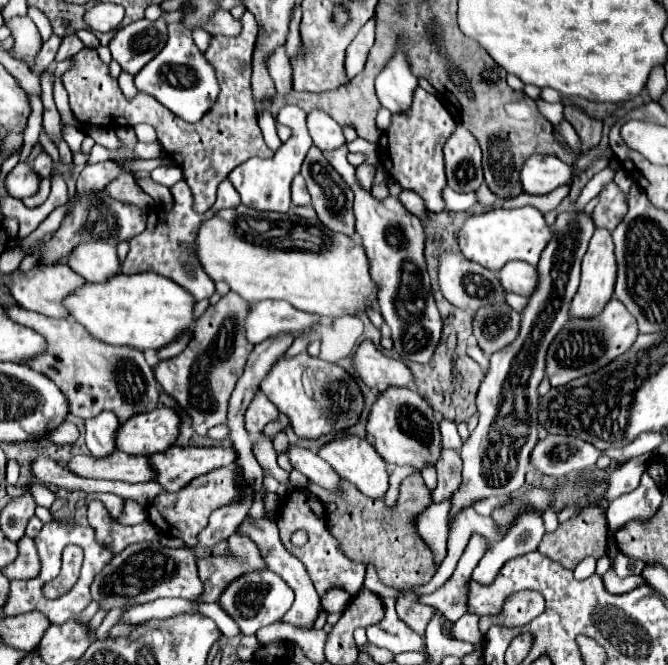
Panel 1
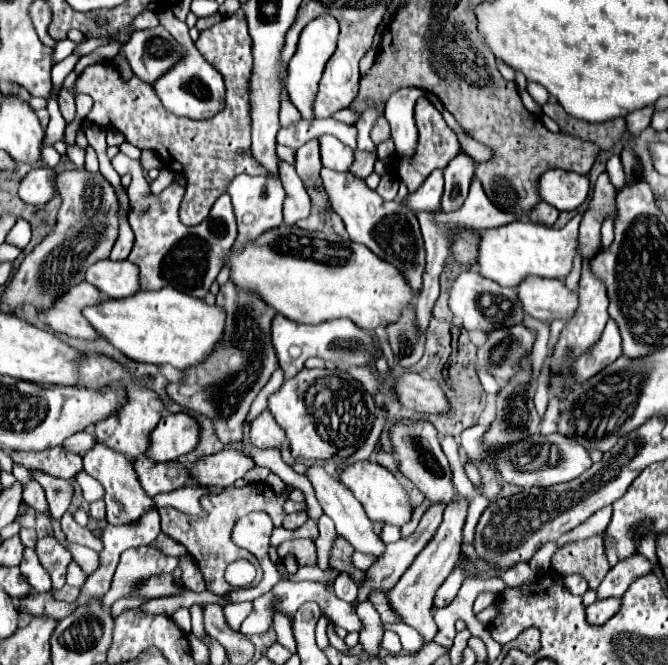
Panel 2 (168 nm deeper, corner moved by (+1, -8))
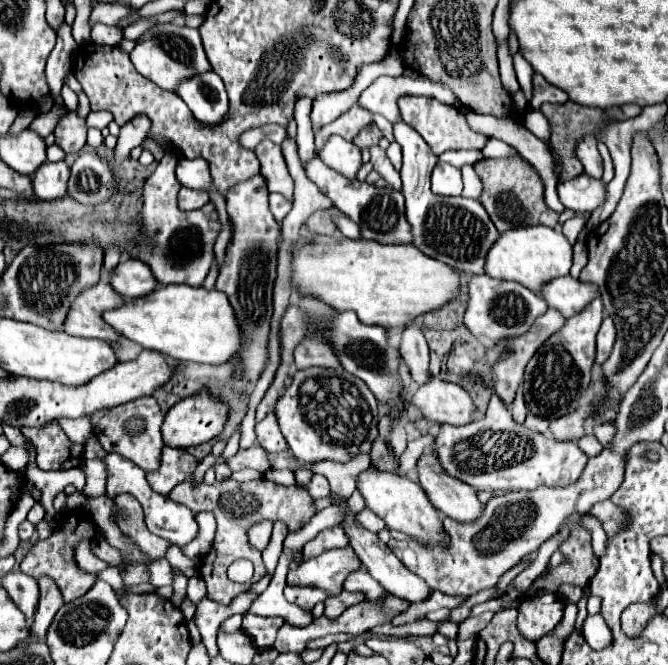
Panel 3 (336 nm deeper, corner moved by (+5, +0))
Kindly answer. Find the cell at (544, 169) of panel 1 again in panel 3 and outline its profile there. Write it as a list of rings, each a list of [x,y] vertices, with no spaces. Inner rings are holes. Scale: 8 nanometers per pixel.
[[[580,174],[572,180],[558,182],[558,196],[566,208],[586,214],[604,202],[606,186],[588,174]]]

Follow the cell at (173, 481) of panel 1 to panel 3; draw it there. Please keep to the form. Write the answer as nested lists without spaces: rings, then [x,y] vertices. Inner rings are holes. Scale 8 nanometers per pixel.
[[[254,444],[252,448],[240,450],[234,456],[226,458],[226,464],[230,470],[244,470],[244,468],[254,468],[258,472],[268,470],[268,460],[266,460],[266,450],[260,448],[260,444]]]

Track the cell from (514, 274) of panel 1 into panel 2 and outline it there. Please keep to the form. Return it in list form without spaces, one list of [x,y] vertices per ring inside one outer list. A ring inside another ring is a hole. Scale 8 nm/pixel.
[[[528,276],[518,286],[518,298],[524,310],[540,322],[568,320],[578,308],[578,294],[570,292],[564,280]]]

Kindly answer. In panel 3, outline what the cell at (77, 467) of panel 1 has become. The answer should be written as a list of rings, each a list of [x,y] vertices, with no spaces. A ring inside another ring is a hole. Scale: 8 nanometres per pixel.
[[[164,446],[160,454],[160,466],[154,472],[146,472],[146,480],[158,494],[168,494],[176,484],[190,480],[198,460],[186,450]]]

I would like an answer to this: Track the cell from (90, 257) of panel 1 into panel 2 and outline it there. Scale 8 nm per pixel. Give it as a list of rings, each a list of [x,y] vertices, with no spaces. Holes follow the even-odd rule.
[[[100,260],[86,270],[86,282],[114,300],[128,298],[140,290],[138,268],[130,260]]]

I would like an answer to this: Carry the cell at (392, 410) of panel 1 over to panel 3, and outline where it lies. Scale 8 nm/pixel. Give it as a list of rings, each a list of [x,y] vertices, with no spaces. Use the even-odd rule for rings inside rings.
[[[434,450],[424,452],[416,466],[420,474],[420,486],[434,508],[458,522],[476,520],[476,516],[480,516],[482,504],[476,496],[476,490],[468,484],[462,484],[462,480],[448,476]]]

